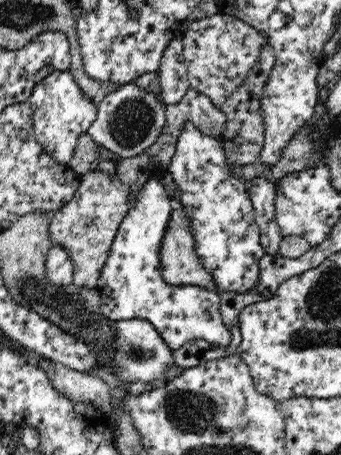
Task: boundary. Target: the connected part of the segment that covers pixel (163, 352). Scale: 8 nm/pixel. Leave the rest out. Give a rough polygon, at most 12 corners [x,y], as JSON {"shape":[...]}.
{"shape":[[147,320],[113,321],[110,371],[121,380],[163,378],[174,352]]}

